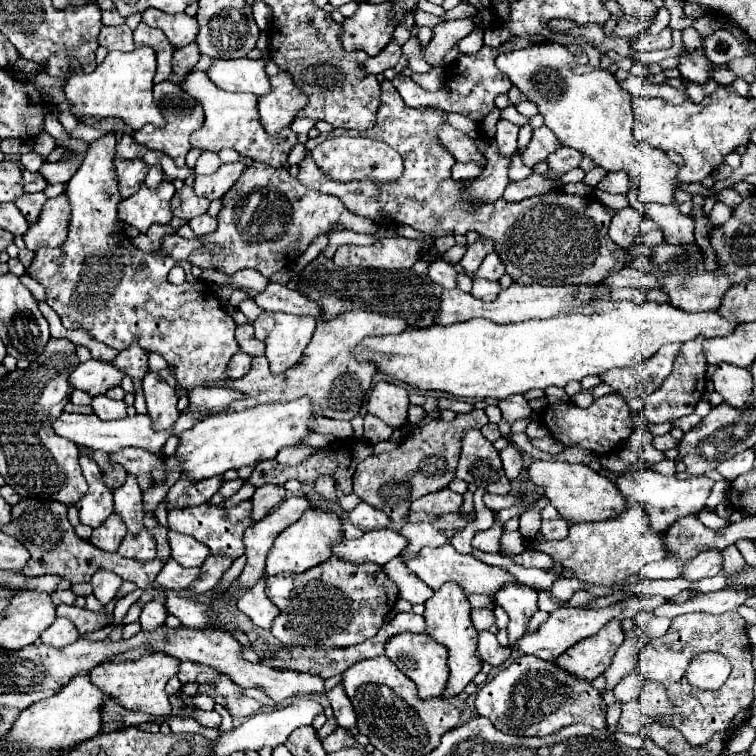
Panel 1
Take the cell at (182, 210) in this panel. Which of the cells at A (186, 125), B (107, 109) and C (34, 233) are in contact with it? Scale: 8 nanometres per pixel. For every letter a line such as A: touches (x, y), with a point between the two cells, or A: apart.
A: apart
B: apart
C: apart

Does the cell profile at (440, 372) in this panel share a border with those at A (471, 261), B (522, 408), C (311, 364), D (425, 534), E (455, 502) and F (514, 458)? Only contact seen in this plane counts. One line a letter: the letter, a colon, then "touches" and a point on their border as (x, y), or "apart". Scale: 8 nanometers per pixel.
A: apart
B: touches (510, 395)
C: touches (371, 336)
D: apart
E: apart
F: apart

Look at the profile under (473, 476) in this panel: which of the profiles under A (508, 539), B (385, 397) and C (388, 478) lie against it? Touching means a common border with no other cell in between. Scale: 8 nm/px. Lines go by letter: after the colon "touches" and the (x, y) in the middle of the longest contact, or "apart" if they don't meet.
A: apart
B: apart
C: touches (460, 447)

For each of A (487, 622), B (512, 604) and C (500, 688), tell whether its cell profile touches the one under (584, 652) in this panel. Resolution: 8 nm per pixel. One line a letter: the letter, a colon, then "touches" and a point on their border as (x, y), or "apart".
A: apart
B: apart
C: touches (572, 672)

